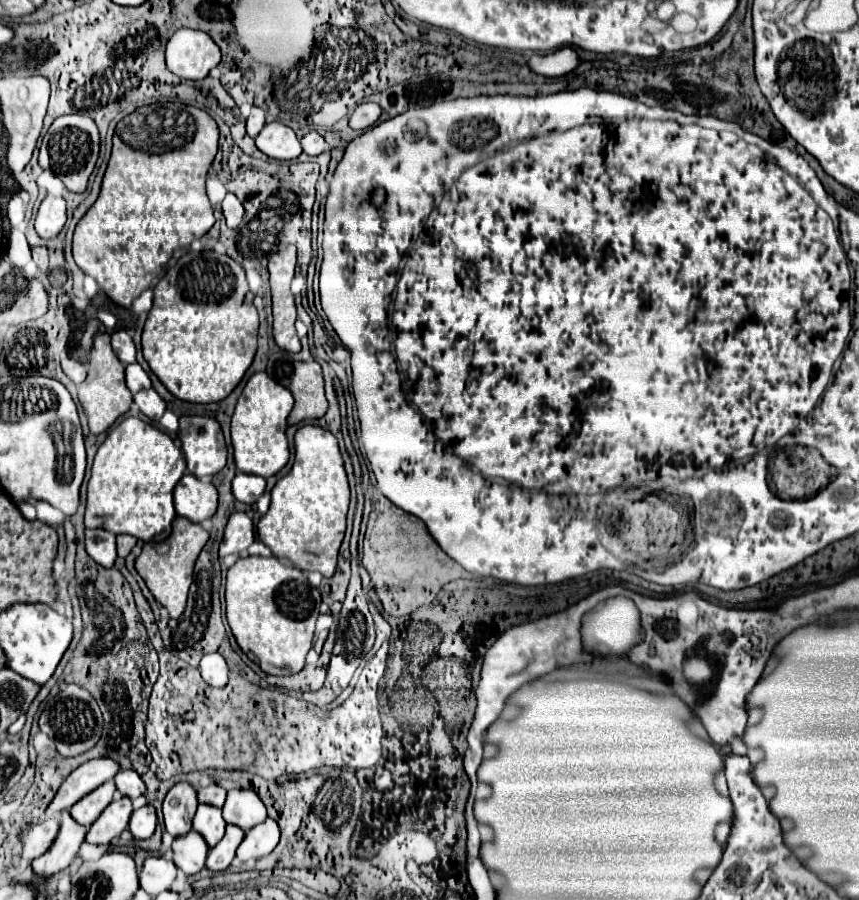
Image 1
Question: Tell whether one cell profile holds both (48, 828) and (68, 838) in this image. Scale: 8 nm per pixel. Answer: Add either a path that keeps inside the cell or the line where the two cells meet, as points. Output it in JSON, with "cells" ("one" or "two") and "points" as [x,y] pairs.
{"cells":"two","points":[[29,864],[37,859],[37,857],[41,857],[43,853],[46,853],[55,842],[61,826],[60,817]]}

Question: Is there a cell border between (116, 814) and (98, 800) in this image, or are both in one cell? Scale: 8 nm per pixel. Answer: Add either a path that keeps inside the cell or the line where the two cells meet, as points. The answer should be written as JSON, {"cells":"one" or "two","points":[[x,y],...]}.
{"cells":"two","points":[[87,829],[112,804],[114,798],[119,796]]}

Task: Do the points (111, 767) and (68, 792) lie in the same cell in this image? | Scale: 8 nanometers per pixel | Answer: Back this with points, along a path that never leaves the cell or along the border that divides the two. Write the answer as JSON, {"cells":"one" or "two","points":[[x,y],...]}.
{"cells":"one","points":[[89,781]]}

